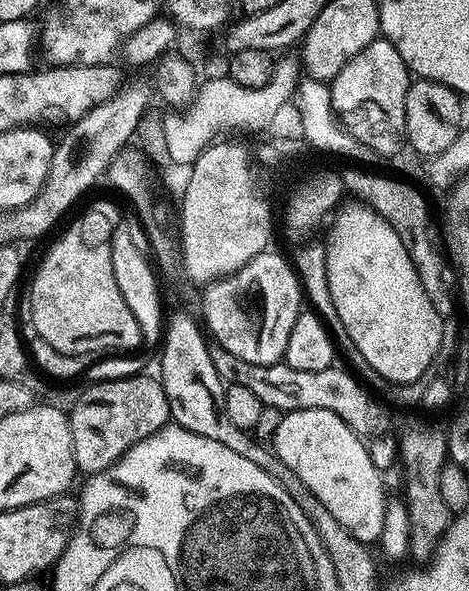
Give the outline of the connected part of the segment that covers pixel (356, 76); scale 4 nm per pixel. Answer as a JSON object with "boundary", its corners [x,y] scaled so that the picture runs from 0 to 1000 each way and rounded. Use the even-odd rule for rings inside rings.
{"boundary":[[[821,64],[795,68],[759,98],[751,98],[716,125],[716,132],[701,144],[706,162],[706,186],[716,198],[719,208],[736,218],[738,227],[765,239],[774,252],[800,257],[806,264],[832,264],[846,267],[857,250],[868,242],[866,234],[866,168],[878,140],[878,124],[868,115],[861,98]]]}

